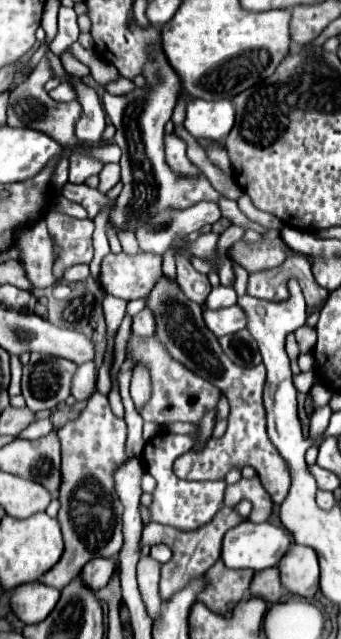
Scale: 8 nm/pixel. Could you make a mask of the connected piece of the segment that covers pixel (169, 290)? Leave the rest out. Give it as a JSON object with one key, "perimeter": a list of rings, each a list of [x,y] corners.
{"perimeter":[[[161,275],[153,289],[147,295],[147,309],[155,315],[155,337],[165,345],[169,355],[185,365],[187,369],[193,369],[195,375],[207,379],[215,387],[219,387],[229,405],[231,413],[227,417],[227,431],[221,439],[211,439],[207,447],[201,453],[185,453],[181,455],[173,469],[179,479],[185,481],[219,481],[225,479],[225,475],[237,467],[253,467],[261,479],[261,485],[269,491],[271,499],[279,505],[289,491],[289,469],[283,461],[283,457],[277,453],[277,449],[271,445],[265,429],[265,409],[263,409],[263,385],[265,385],[265,367],[257,365],[251,369],[237,367],[221,349],[217,337],[207,329],[203,321],[203,309],[199,303],[187,299],[183,291],[179,289],[175,279],[169,279]]]}

